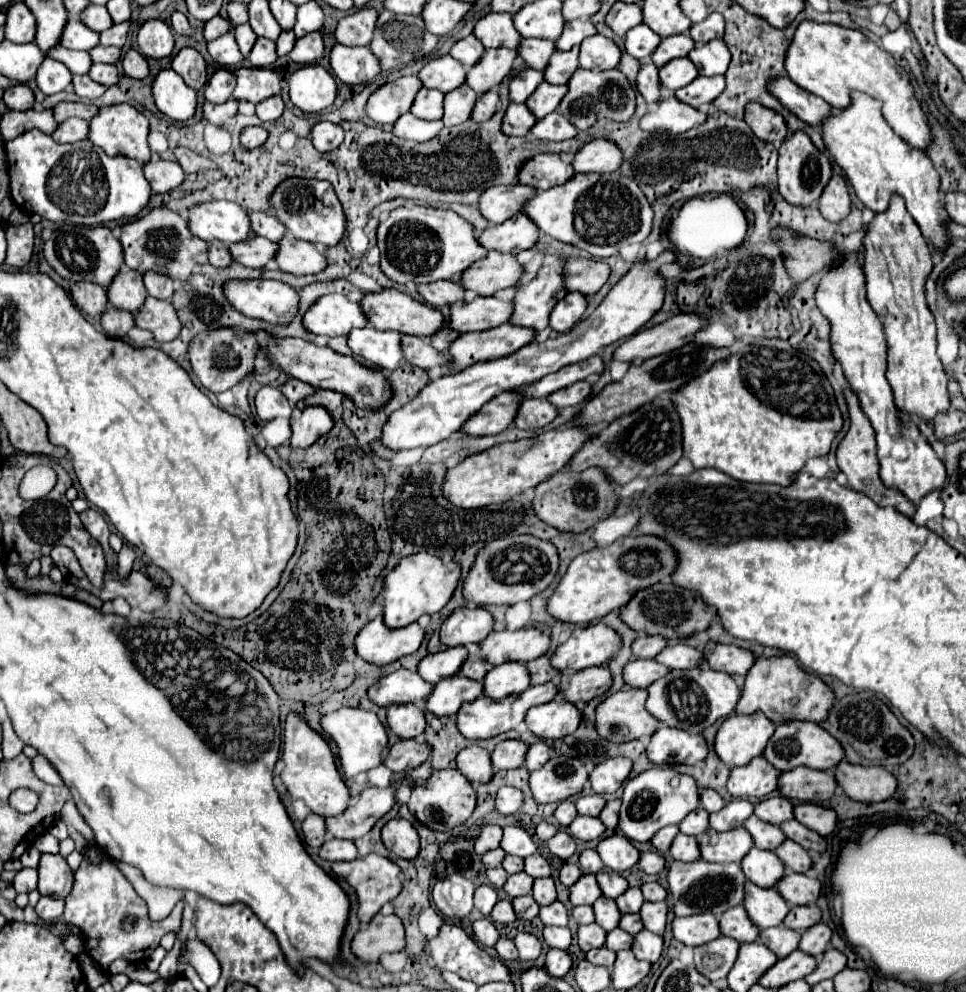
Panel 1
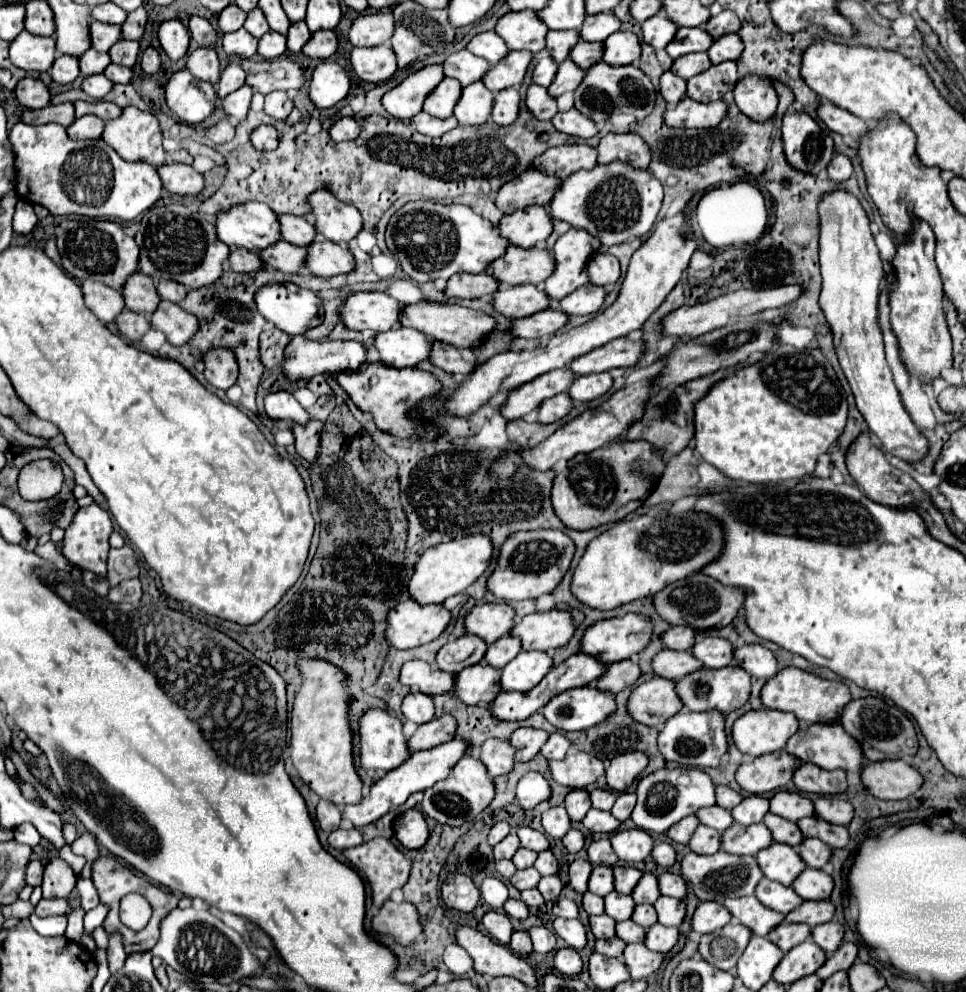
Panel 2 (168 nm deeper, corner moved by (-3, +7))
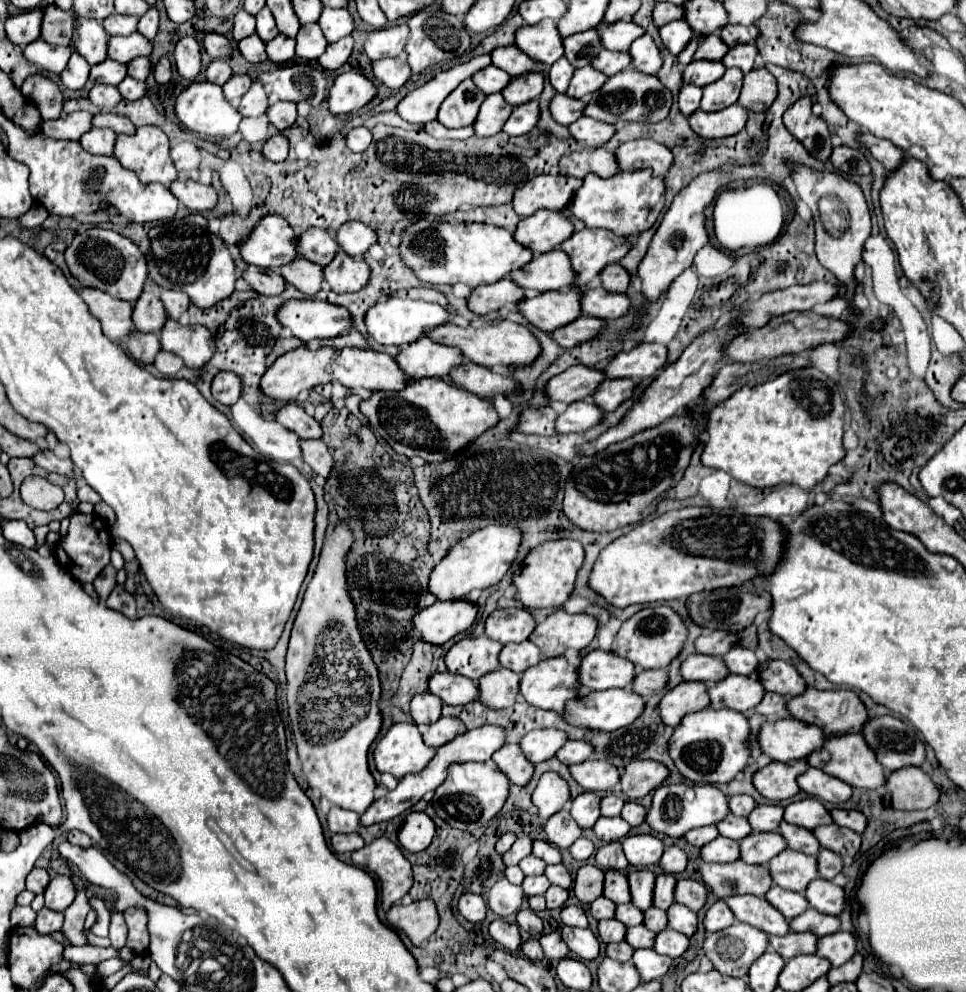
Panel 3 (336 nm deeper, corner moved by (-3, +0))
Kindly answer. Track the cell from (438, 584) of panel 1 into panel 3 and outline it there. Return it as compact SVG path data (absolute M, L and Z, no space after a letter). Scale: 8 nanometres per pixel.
M489 525L481 529L481 532L475 531L462 536L461 540L447 551L441 563L433 567L429 575L427 591L441 601L457 601L463 599L473 589L487 589L499 583L501 577L511 567L521 541L521 535L513 531L513 527L503 525Z

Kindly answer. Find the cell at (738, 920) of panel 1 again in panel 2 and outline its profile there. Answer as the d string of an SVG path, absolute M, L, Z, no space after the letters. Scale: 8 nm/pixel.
M741 896L731 898L725 902L727 910L733 914L735 920L751 928L757 936L767 936L775 926L783 922L783 914L771 912L767 906L763 906L755 896Z

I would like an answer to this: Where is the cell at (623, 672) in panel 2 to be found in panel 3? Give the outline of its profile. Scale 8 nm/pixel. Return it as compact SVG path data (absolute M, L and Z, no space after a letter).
M647 669L637 671L635 679L631 683L631 689L641 697L651 697L659 693L667 683L667 671L665 669Z

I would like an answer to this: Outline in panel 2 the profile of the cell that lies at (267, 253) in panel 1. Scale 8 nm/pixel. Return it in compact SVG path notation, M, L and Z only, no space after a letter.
M285 240L273 244L271 248L265 248L259 252L263 262L275 270L281 270L285 274L299 274L299 270L305 264L307 252L301 246L293 246Z

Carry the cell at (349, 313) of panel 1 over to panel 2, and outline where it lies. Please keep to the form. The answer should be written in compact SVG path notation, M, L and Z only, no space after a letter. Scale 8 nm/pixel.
M357 292L351 294L343 306L345 314L341 314L341 320L347 324L351 330L373 330L373 332L387 332L393 326L401 322L405 302L399 302L391 298L387 292Z

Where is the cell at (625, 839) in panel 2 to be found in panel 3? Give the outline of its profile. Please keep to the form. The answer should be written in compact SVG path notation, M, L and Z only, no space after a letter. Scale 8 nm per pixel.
M631 835L631 837L625 837L621 845L623 845L629 865L637 869L655 865L661 859L663 849L665 849L663 841L653 835Z

